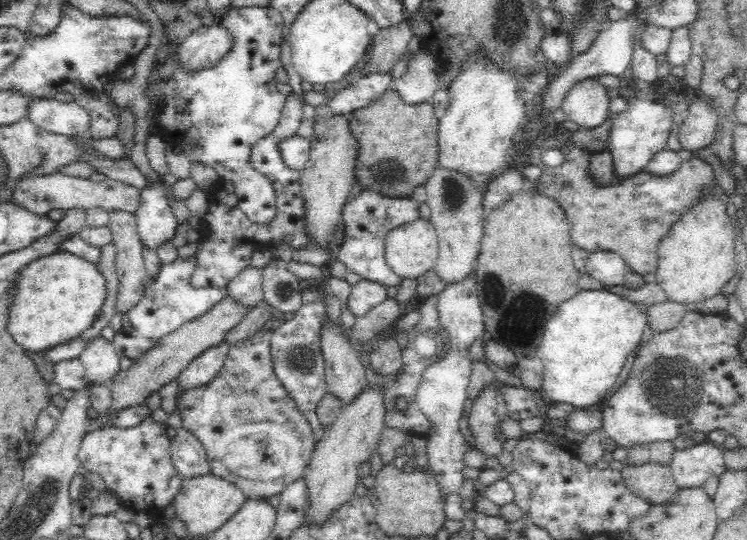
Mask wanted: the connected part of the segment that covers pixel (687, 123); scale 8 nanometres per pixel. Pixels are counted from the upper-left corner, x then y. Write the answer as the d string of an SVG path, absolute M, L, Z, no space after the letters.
M694 101L689 106L690 115L678 128L679 139L682 149L697 151L709 147L715 139L717 115L704 101Z

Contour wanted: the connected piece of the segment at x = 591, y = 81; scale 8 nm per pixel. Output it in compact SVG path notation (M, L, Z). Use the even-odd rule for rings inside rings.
M588 78L578 82L562 100L561 109L568 121L575 122L579 127L596 128L609 116L611 93L599 83L597 78Z

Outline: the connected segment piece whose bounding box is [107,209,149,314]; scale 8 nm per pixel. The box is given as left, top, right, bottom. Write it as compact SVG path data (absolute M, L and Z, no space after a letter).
M124 210L109 212L109 223L117 255L115 265L120 279L116 311L125 314L143 295L144 285L149 278L141 255L141 241L135 213Z

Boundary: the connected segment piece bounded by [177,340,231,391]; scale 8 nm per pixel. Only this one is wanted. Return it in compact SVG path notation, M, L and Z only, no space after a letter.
M224 340L214 346L209 346L202 354L196 356L177 376L179 390L208 384L216 376L229 355L230 345L228 341Z

